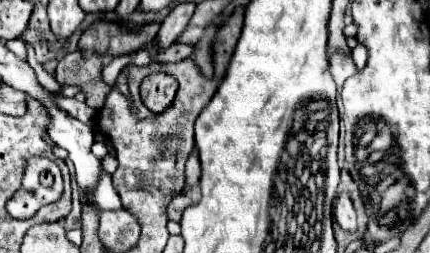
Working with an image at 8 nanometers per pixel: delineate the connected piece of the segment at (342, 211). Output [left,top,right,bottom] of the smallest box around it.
[334,195,358,233]

